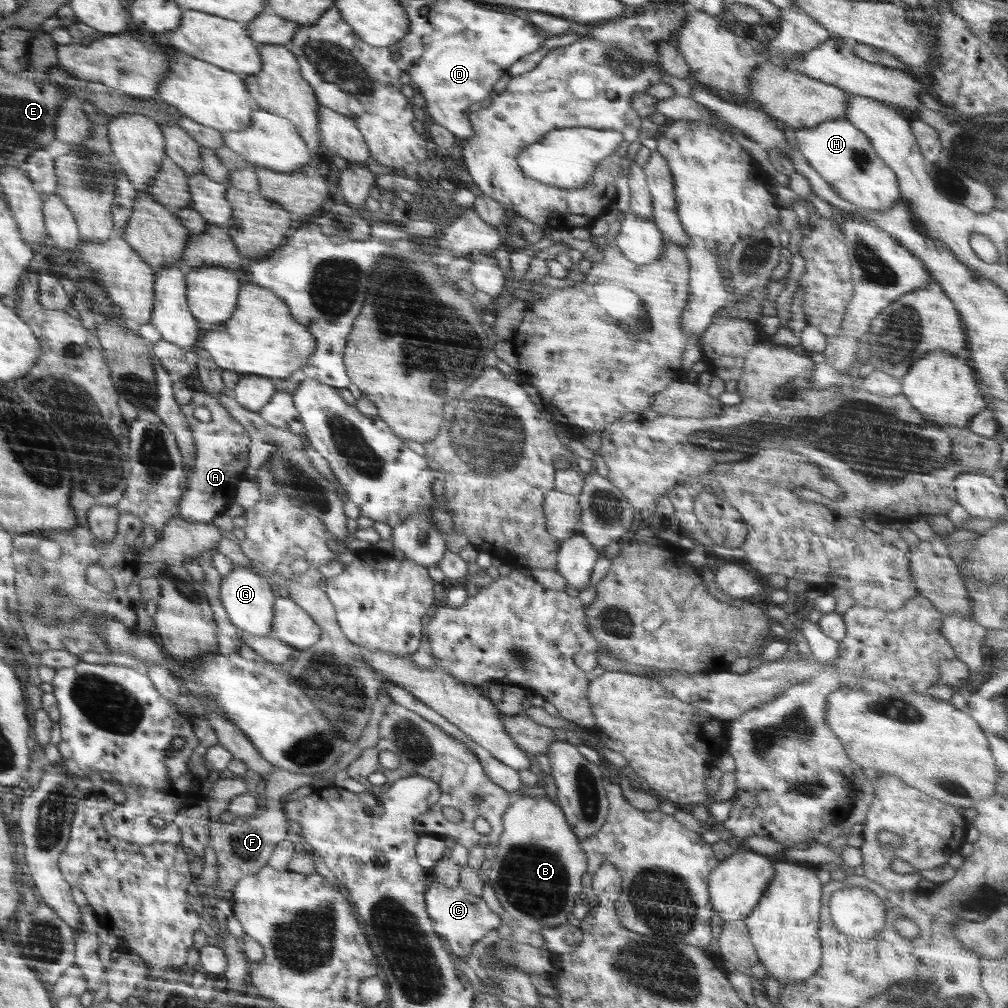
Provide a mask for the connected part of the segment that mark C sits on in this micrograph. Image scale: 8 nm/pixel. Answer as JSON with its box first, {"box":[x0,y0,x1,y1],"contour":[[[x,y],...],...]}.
{"box":[425,881,504,957],"contour":[[[433,881],[429,890],[425,892],[425,903],[433,929],[442,936],[447,949],[459,957],[468,957],[475,942],[482,940],[484,936],[493,938],[499,926],[504,925],[504,920],[488,907],[481,896],[474,895],[459,884],[455,887],[446,887]]]}

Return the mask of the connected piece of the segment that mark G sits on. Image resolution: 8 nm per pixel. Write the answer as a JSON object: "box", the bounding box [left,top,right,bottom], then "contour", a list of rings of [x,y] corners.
{"box":[220,566,277,636],"contour":[[[234,566],[234,570],[221,578],[220,601],[226,609],[228,618],[234,626],[241,631],[252,633],[254,636],[269,636],[272,630],[272,618],[274,618],[274,600],[277,591],[271,589],[267,578],[258,574],[256,570]]]}

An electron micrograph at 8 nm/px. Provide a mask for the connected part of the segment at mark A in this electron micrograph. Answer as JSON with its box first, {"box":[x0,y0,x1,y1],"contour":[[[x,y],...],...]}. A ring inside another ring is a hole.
{"box":[178,382,250,523],"contour":[[[196,382],[197,386],[193,387],[192,402],[186,405],[180,405],[180,410],[186,415],[186,421],[190,425],[190,432],[194,437],[194,460],[192,464],[188,464],[189,471],[187,472],[188,487],[186,492],[182,494],[180,502],[178,502],[178,511],[180,518],[192,523],[211,523],[212,519],[218,515],[226,513],[227,504],[233,502],[236,493],[236,488],[241,480],[248,479],[247,473],[248,456],[250,438],[246,429],[236,422],[236,419],[230,414],[222,402],[218,402],[216,396],[208,394],[206,388],[200,385],[200,382]],[[202,406],[202,408],[208,408],[211,412],[211,420],[209,422],[202,422],[194,417],[194,410]]]}

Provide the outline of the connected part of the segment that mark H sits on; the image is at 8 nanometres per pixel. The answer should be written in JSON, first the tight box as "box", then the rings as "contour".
{"box":[795,119,901,210],"contour":[[[847,119],[795,129],[798,150],[811,168],[846,202],[864,210],[890,210],[901,198],[898,178],[876,154],[869,138]]]}

